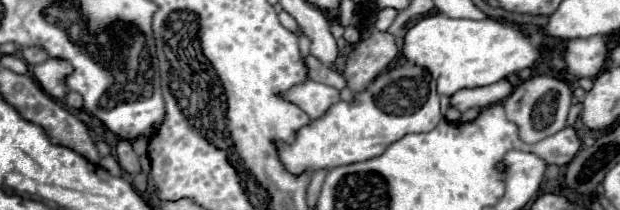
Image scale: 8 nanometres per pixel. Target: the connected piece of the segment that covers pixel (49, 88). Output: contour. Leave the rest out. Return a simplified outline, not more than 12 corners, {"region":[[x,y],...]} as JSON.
{"region":[[48,58],[32,76],[48,96],[60,102],[68,94],[72,64]]}

